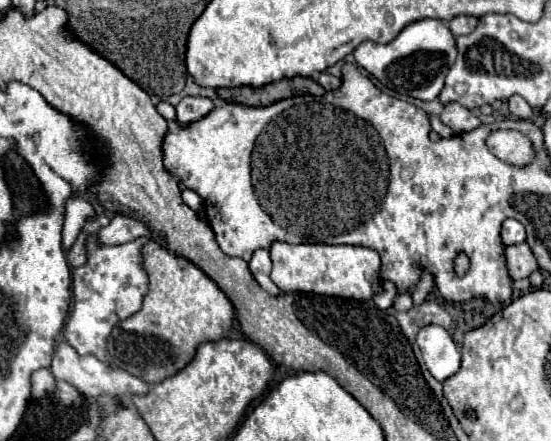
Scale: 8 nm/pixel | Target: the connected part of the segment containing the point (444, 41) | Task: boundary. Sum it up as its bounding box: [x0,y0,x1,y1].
[353,18,457,100]

